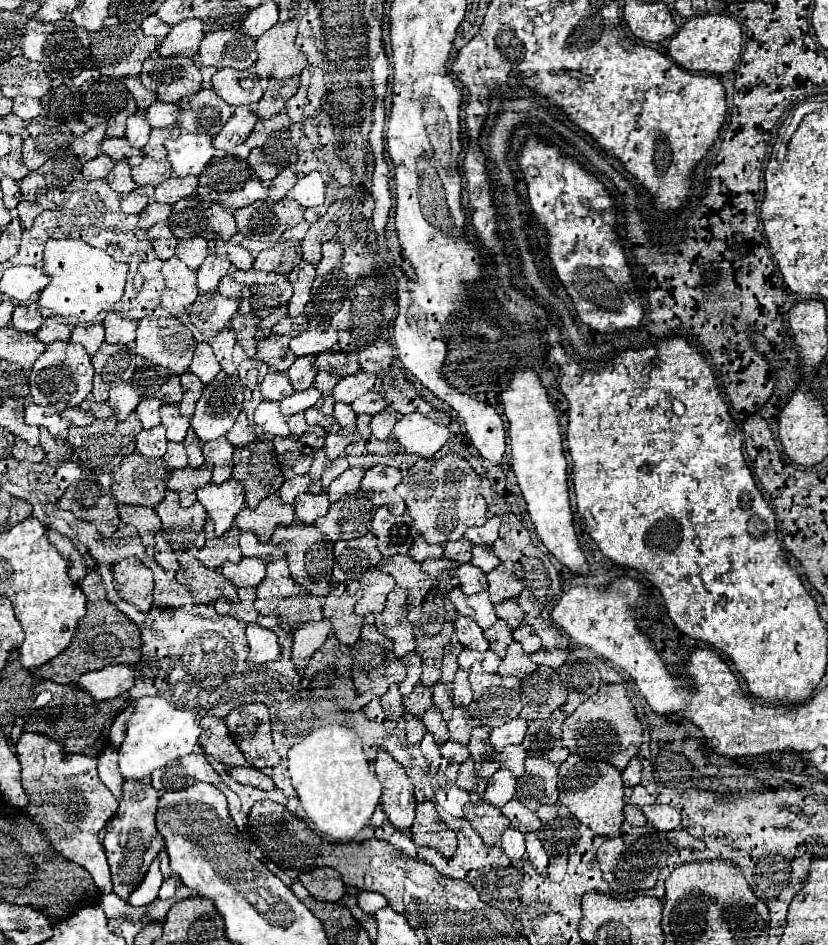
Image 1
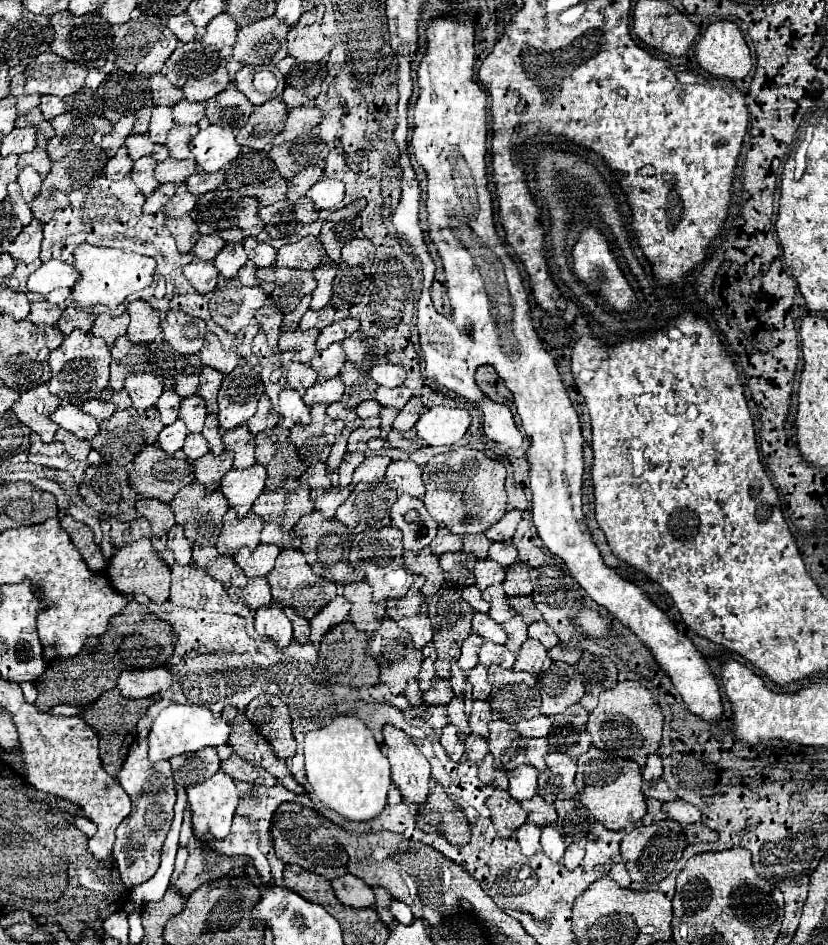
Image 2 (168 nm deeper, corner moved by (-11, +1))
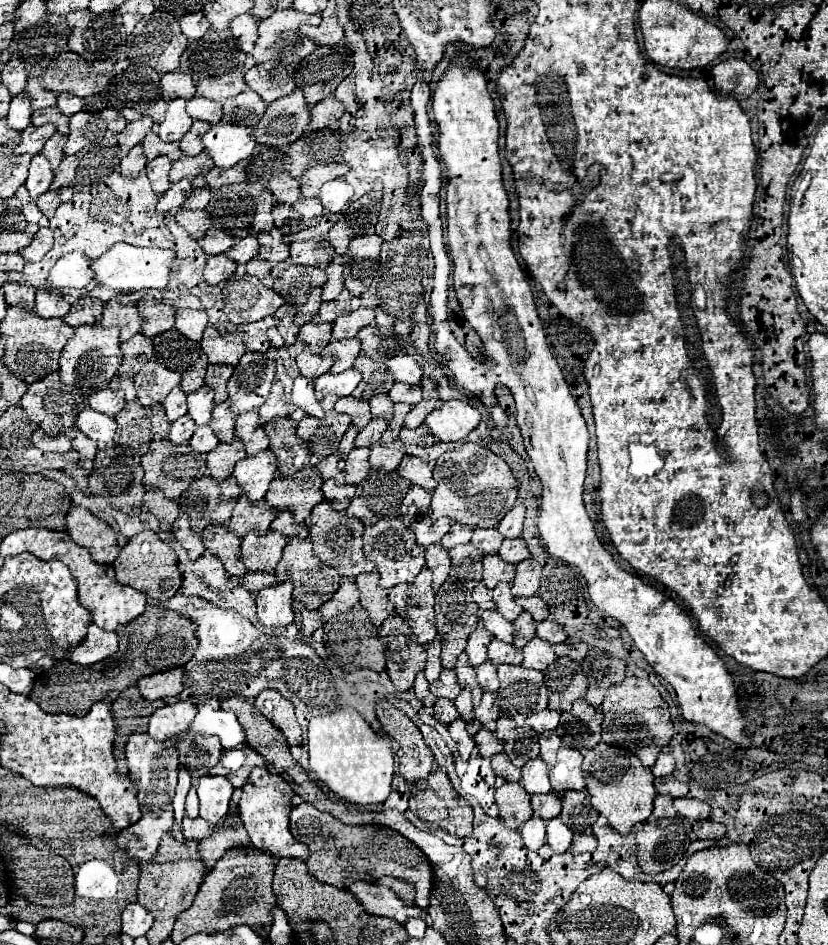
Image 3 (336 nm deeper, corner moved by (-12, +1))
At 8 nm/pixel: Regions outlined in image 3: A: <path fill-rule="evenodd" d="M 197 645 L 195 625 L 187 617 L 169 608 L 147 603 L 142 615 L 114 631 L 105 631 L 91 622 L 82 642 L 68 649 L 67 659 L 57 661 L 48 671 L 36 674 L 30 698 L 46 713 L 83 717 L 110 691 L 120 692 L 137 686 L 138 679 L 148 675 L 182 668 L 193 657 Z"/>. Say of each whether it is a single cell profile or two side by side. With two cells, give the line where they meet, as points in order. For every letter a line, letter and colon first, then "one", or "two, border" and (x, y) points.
A: two, border (114, 631), (118, 642), (116, 651), (113, 654), (88, 665), (72, 663), (68, 657)

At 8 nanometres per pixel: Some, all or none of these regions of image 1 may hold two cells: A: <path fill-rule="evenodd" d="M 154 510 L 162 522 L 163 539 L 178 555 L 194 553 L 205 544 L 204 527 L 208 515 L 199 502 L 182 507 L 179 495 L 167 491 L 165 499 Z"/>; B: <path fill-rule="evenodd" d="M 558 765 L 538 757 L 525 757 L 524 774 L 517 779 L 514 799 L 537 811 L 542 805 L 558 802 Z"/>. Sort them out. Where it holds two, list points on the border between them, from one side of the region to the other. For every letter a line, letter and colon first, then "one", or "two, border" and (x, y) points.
A: one
B: one

